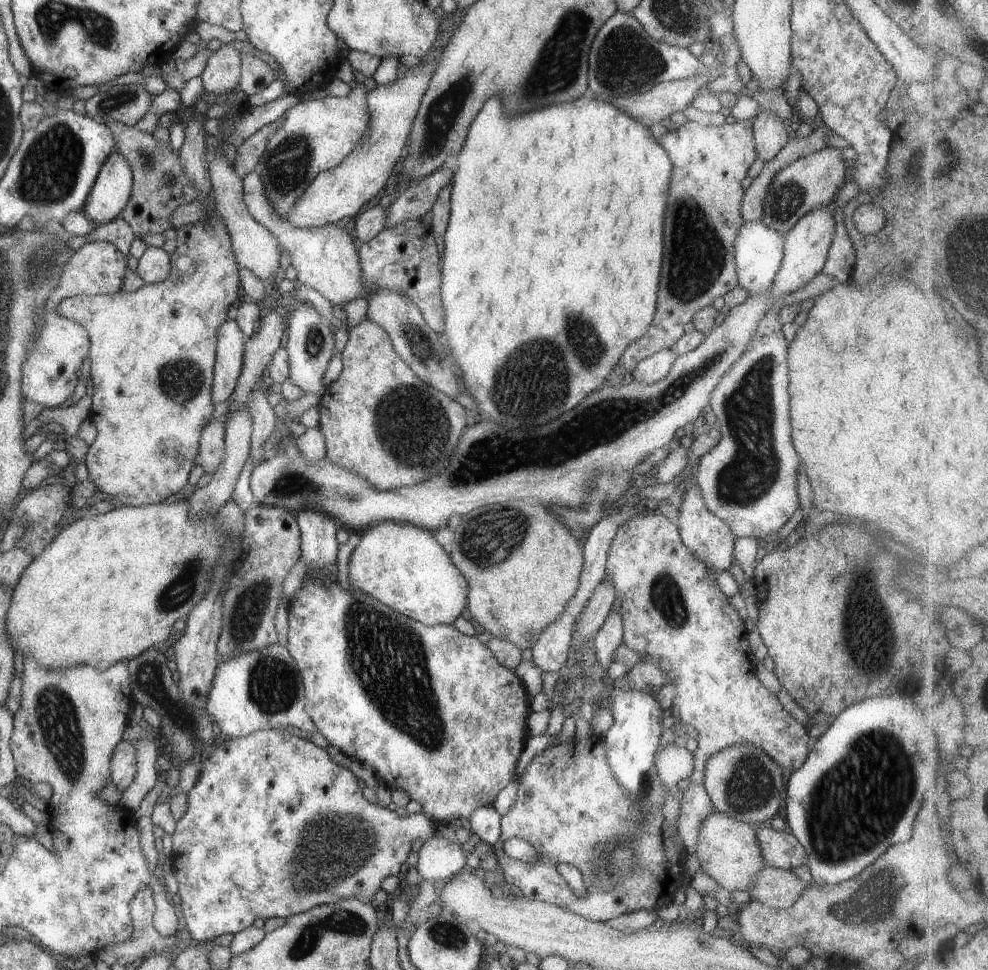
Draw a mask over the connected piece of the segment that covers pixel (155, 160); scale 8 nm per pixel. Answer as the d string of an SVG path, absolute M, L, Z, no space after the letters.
M103 121L103 126L112 132L115 141L113 152L119 153L128 162L132 174L130 195L119 217L130 226L131 232L137 238L147 233L159 234L171 228L172 212L198 196L198 190L182 169L178 150L172 151L169 142L167 144L156 141L151 133L141 133L134 125Z

